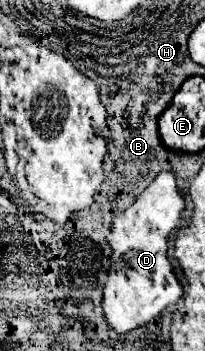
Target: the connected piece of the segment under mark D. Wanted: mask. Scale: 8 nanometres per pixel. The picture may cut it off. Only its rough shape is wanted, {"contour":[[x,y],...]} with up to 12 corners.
{"contour":[[163,170],[113,220],[103,312],[115,332],[183,296],[167,258],[185,198]]}

